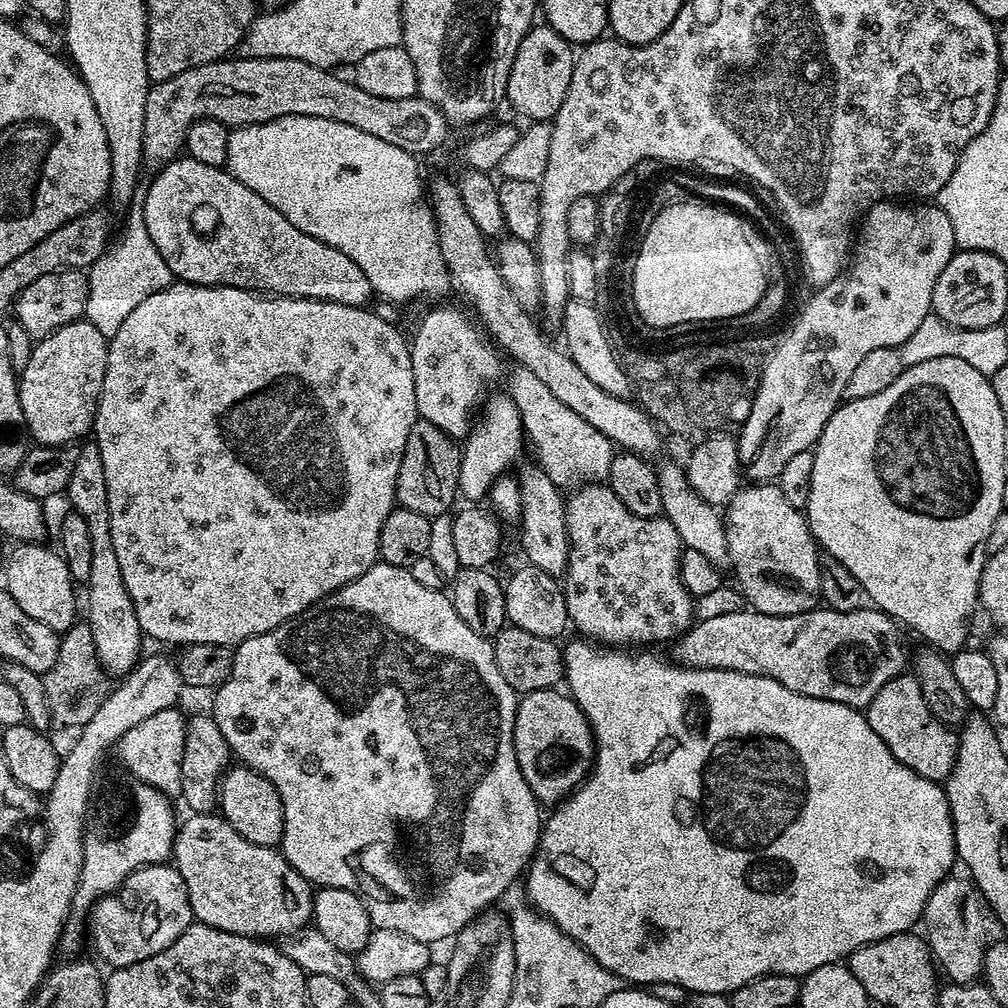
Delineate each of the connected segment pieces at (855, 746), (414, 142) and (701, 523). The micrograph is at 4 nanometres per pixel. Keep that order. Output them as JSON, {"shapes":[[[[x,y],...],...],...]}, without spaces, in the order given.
{"shapes":[[[[575,638],[567,645],[563,645],[564,670],[566,673],[566,688],[570,693],[576,705],[584,711],[588,717],[589,724],[592,725],[592,734],[596,742],[596,758],[589,772],[587,780],[576,789],[575,792],[564,797],[559,804],[551,809],[552,817],[545,819],[540,833],[540,845],[536,848],[536,855],[532,857],[531,864],[526,869],[526,896],[533,908],[541,916],[553,920],[558,927],[562,929],[570,938],[574,938],[583,946],[584,950],[606,970],[613,972],[615,976],[620,977],[621,981],[627,982],[632,986],[655,986],[658,984],[677,984],[682,986],[689,994],[698,992],[720,992],[731,994],[738,990],[738,986],[746,986],[759,976],[769,976],[770,974],[786,974],[803,978],[809,972],[818,970],[818,966],[827,964],[839,964],[847,961],[854,950],[866,946],[870,942],[878,942],[882,938],[890,938],[894,934],[913,931],[921,923],[924,907],[934,894],[934,886],[942,882],[945,876],[953,871],[952,863],[957,863],[956,843],[952,833],[952,815],[948,805],[948,796],[944,793],[944,784],[924,778],[910,766],[898,762],[894,754],[874,734],[874,730],[868,724],[867,715],[859,708],[851,708],[842,702],[830,702],[822,698],[810,698],[798,694],[794,690],[786,690],[774,678],[762,678],[754,674],[742,674],[734,670],[714,670],[713,668],[685,668],[671,659],[663,660],[660,656],[655,656],[652,650],[636,650],[631,656],[631,651],[617,650],[615,647],[601,646],[587,638]]],[[[253,56],[243,58],[244,60],[232,59],[236,58],[193,66],[190,70],[182,70],[182,74],[174,74],[174,78],[157,80],[149,87],[142,138],[145,165],[163,166],[177,159],[181,155],[186,134],[195,120],[217,120],[233,129],[241,128],[243,124],[265,124],[283,116],[330,118],[334,122],[346,122],[346,126],[366,130],[366,134],[374,134],[374,138],[382,138],[382,142],[390,142],[390,146],[398,146],[398,150],[406,150],[417,158],[423,157],[423,152],[432,152],[435,148],[442,147],[448,140],[448,119],[442,114],[442,110],[438,110],[438,106],[426,102],[418,94],[410,98],[378,98],[367,90],[362,90],[351,79],[343,80],[336,76],[340,74],[335,71],[310,66],[310,62],[302,62],[298,58]]],[[[676,464],[659,465],[656,468],[656,477],[658,490],[662,494],[660,511],[664,519],[672,523],[674,530],[678,530],[681,545],[690,550],[700,551],[706,558],[710,558],[710,562],[714,562],[716,568],[723,569],[729,563],[723,515],[690,487],[687,471],[681,465],[680,468]]]]}

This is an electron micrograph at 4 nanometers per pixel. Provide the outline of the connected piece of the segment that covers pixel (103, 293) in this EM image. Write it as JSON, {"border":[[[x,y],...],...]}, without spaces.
{"border":[[[139,211],[127,213],[124,229],[120,237],[113,239],[109,247],[87,269],[88,297],[84,307],[83,319],[89,320],[98,330],[98,334],[112,337],[118,334],[122,322],[141,304],[150,294],[158,294],[166,286],[174,283],[170,266],[166,266],[166,258],[158,254],[158,246],[154,246],[154,238],[148,236],[144,229],[142,216]]]}

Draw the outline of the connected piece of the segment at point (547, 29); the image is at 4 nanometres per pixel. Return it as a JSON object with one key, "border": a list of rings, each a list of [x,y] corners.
{"border":[[[546,22],[537,23],[522,38],[522,42],[518,46],[518,54],[514,54],[514,66],[510,66],[510,78],[508,79],[508,90],[506,93],[507,103],[512,103],[512,108],[520,116],[525,116],[528,122],[548,122],[555,117],[558,106],[562,106],[562,98],[566,98],[566,90],[570,90],[570,74],[574,74],[574,66],[576,65],[576,56],[574,55],[573,45],[569,44],[566,38],[562,38],[562,34],[554,31]]]}

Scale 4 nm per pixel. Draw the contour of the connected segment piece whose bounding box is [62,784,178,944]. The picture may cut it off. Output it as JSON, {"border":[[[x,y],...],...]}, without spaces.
{"border":[[[141,784],[138,799],[139,815],[131,835],[124,836],[124,840],[120,840],[120,844],[106,845],[104,852],[90,857],[89,860],[82,860],[78,886],[74,890],[70,907],[71,919],[65,923],[62,931],[63,943],[64,941],[68,944],[74,943],[79,938],[80,932],[82,936],[82,924],[76,920],[82,919],[81,921],[83,921],[91,913],[93,904],[101,900],[103,896],[109,896],[111,892],[115,892],[131,872],[146,864],[165,863],[171,857],[178,827],[176,812],[172,809],[173,801],[148,784]]]}

